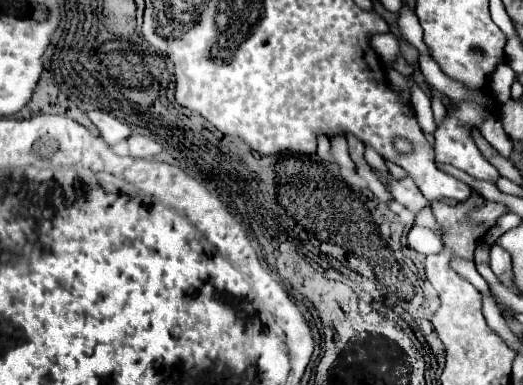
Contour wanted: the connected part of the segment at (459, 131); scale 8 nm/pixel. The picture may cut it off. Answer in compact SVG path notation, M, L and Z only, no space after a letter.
M455 102L455 110L447 112L445 122L439 124L439 128L435 132L435 154L437 154L437 162L451 164L451 166L467 172L469 176L473 176L477 180L497 182L501 178L497 168L481 156L479 148L475 146L475 142L469 134L469 128L477 128L479 122L485 118L485 114L489 114L489 110L483 108L483 106L475 106L475 104L469 104L469 102Z

